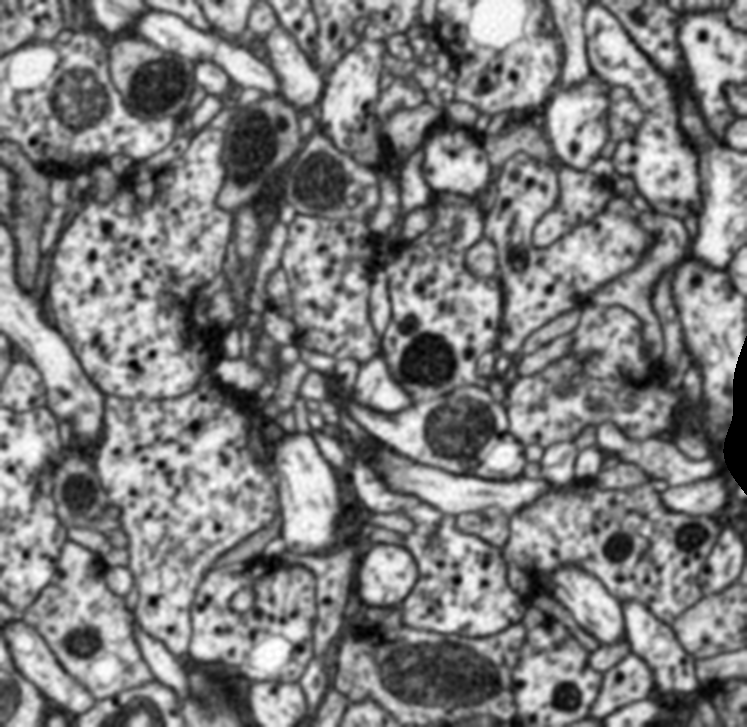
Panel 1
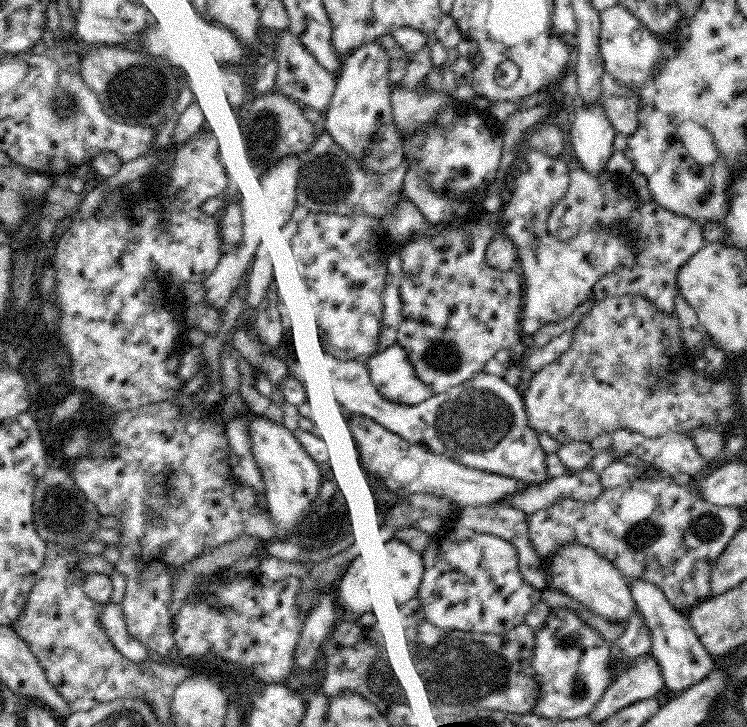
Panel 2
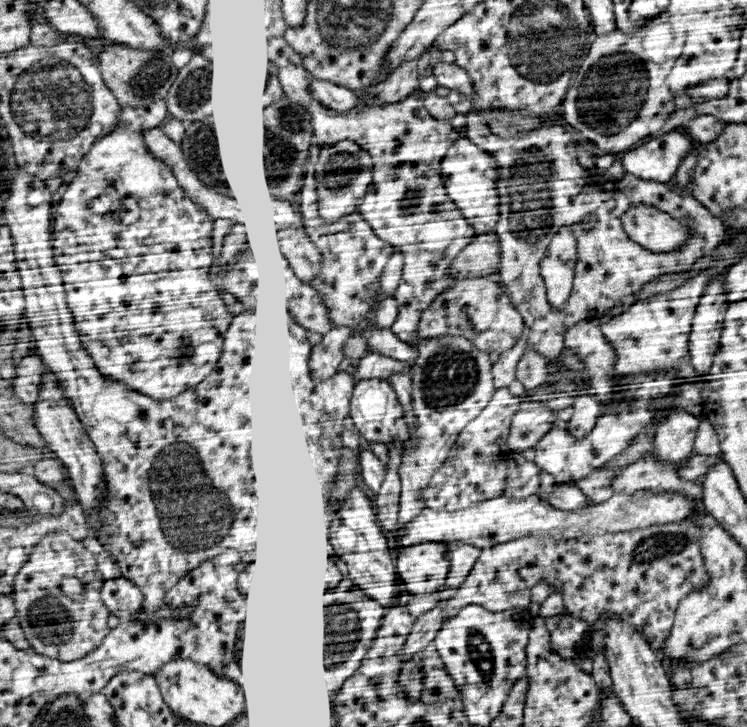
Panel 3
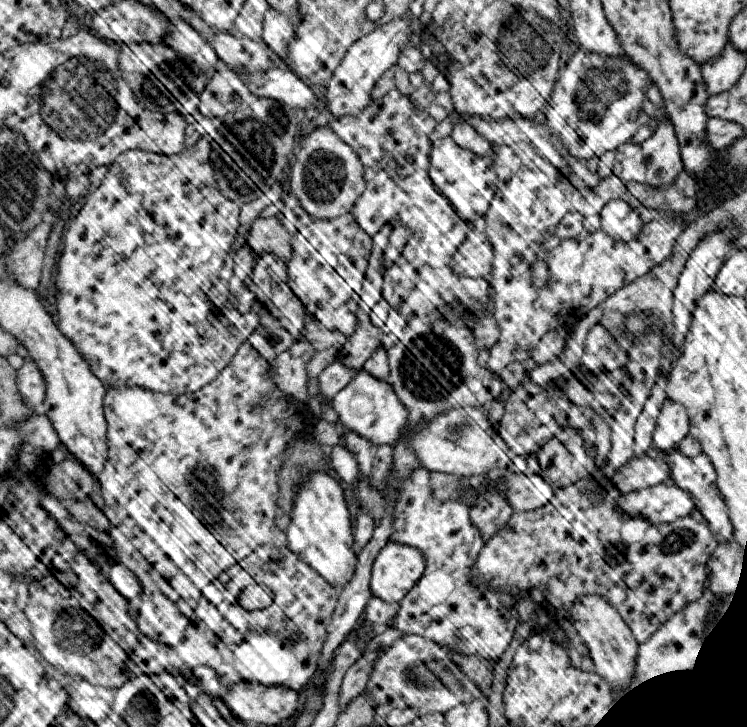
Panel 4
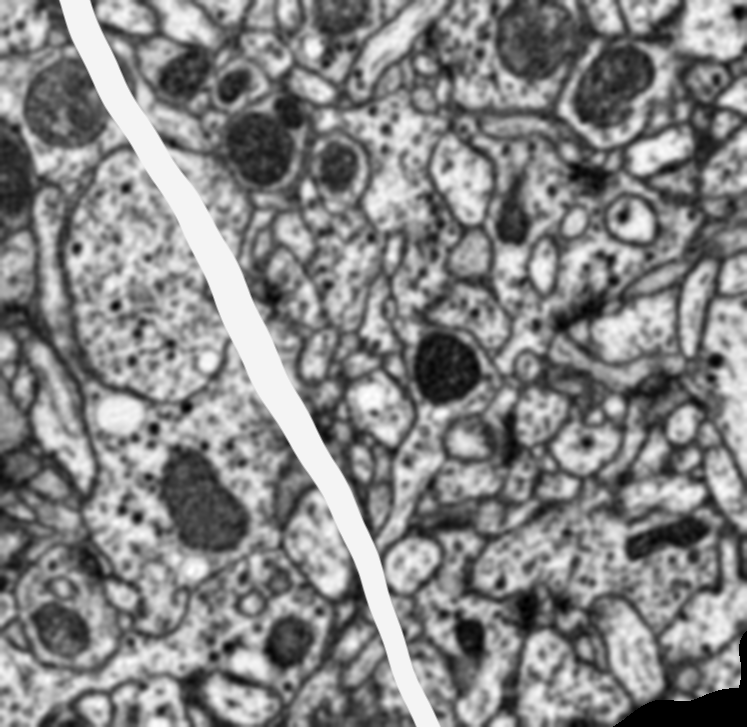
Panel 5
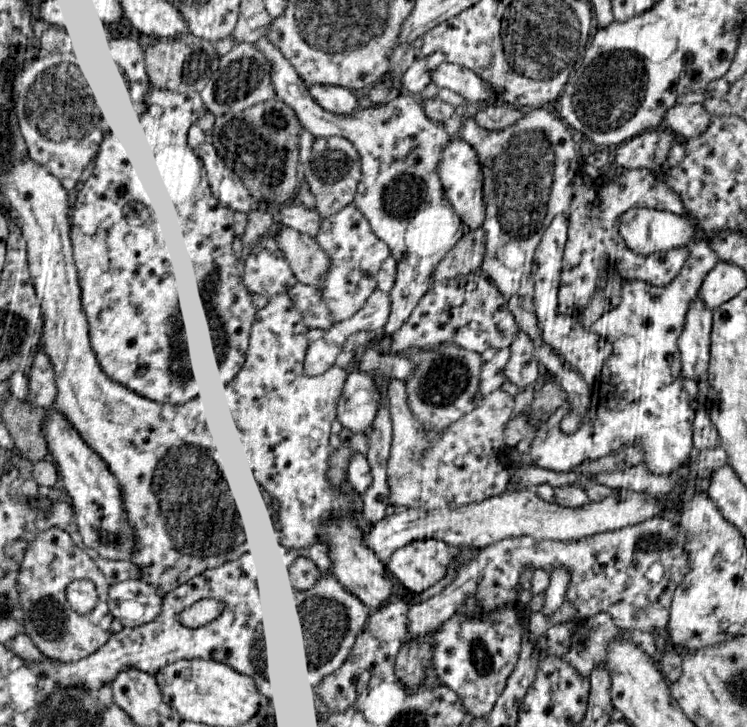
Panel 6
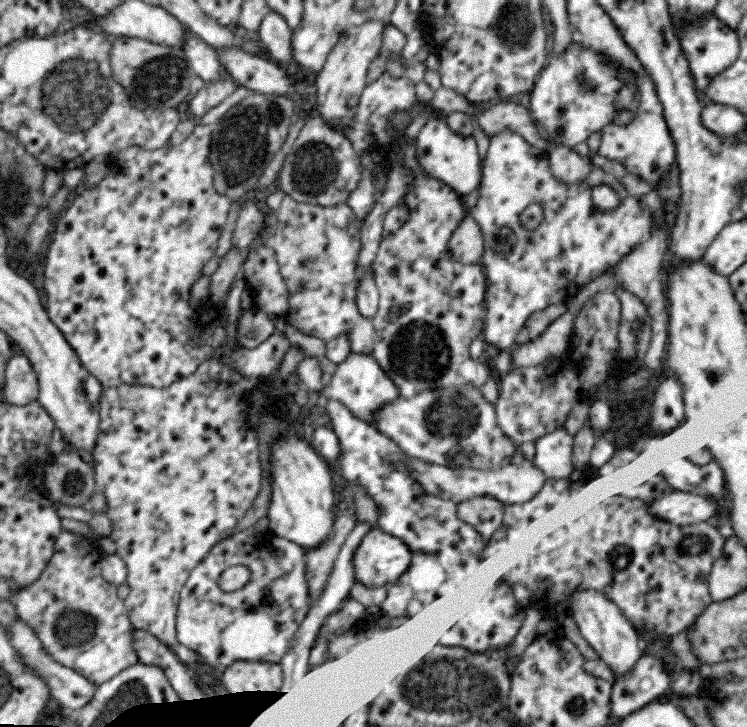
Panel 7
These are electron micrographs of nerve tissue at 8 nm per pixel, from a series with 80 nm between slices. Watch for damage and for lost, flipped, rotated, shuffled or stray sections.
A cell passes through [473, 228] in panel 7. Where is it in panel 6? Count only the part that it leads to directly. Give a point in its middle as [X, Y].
[466, 257]

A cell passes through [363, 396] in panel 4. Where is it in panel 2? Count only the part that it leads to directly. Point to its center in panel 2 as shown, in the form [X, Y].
[391, 374]

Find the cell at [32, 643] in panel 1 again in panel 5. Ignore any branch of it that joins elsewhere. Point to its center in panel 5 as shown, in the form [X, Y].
[97, 708]

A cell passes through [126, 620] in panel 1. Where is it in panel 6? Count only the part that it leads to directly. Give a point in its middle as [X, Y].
[54, 558]

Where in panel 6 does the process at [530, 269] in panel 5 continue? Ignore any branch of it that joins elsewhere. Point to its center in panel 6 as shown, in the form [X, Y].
[578, 346]

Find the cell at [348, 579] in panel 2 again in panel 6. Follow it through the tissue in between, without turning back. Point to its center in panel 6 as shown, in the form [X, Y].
[417, 566]

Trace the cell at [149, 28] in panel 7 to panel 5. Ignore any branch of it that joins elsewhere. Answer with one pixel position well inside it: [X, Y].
[113, 10]

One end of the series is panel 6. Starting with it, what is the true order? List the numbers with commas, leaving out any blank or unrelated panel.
6, 3, 5, 4, 7, 1, 2

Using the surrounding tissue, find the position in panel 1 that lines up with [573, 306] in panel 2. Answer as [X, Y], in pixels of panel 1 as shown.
[558, 312]

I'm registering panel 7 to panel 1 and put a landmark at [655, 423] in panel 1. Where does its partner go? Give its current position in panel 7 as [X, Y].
[646, 412]

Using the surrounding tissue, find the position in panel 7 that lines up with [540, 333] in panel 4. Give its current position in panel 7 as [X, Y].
[529, 319]

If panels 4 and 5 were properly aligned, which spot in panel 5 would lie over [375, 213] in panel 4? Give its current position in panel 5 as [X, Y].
[386, 208]

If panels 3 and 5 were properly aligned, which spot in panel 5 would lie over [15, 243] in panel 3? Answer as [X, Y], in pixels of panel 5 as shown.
[31, 244]

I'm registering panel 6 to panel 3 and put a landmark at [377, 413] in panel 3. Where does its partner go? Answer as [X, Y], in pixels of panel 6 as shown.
[366, 412]

